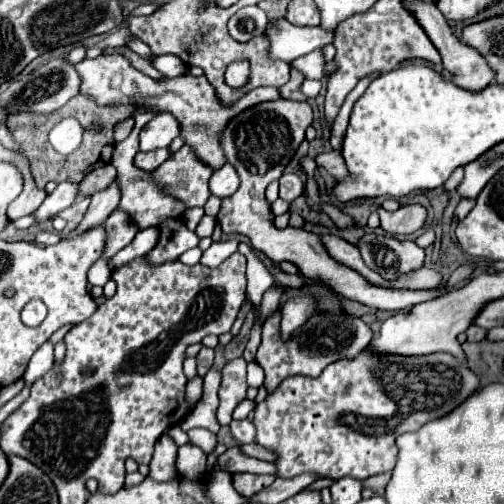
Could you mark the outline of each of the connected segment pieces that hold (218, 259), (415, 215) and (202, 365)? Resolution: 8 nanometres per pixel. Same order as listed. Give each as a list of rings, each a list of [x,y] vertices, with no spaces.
[[[228,240],[228,242],[214,242],[200,258],[200,264],[208,266],[208,268],[216,268],[220,266],[226,258],[230,258],[236,250],[238,250],[238,240]]]
[[[408,204],[398,208],[396,212],[386,212],[384,208],[378,208],[380,214],[380,226],[384,232],[392,236],[400,234],[414,234],[424,226],[426,220],[426,208],[420,204]]]
[[[202,348],[200,354],[196,356],[196,362],[198,362],[198,376],[204,376],[214,362],[214,350],[212,348]]]

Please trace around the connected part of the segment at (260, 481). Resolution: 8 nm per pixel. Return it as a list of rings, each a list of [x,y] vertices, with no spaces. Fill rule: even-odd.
[[[234,474],[234,488],[244,498],[252,498],[260,490],[268,488],[276,476],[258,476],[258,474]]]

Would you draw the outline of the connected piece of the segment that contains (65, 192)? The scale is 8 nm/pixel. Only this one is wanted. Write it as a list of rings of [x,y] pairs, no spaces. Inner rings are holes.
[[[66,180],[66,182],[60,182],[58,188],[56,188],[52,194],[48,194],[48,198],[42,202],[42,206],[34,212],[34,218],[36,218],[38,222],[50,220],[50,218],[54,218],[60,210],[68,208],[76,198],[78,198],[78,184],[68,182],[68,180]]]

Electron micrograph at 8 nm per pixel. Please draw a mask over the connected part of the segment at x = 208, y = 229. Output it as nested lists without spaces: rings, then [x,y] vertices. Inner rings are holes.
[[[204,216],[202,220],[200,220],[200,224],[198,224],[198,228],[196,228],[196,234],[200,236],[200,238],[206,238],[206,236],[210,236],[212,232],[214,232],[214,226],[216,226],[216,218],[212,218],[212,216]]]

